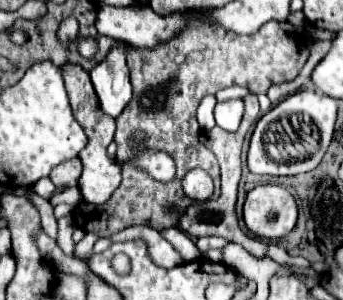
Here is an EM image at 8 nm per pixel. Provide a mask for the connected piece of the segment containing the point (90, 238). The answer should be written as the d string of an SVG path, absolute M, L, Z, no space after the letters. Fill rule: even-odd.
M92 233L84 235L84 239L76 243L76 249L74 249L74 257L78 257L78 259L86 259L86 257L90 257L90 253L92 253L92 248L95 243L96 235L92 235Z

